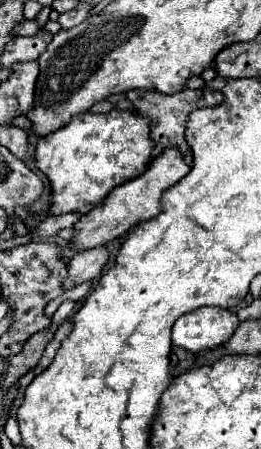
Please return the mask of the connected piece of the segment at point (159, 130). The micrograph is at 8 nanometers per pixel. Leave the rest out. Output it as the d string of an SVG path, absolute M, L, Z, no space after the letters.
M185 88L185 90L177 92L177 94L159 94L159 92L153 92L153 90L129 90L125 96L131 100L131 104L135 106L135 110L137 110L139 114L145 114L145 116L149 116L149 118L151 118L151 138L155 140L155 150L153 150L151 160L153 160L155 156L159 156L159 154L161 154L167 146L175 144L175 146L179 146L179 148L185 152L185 162L187 162L189 166L191 166L191 152L189 152L187 142L185 142L185 126L187 126L187 118L189 118L189 114L191 114L193 110L219 106L219 104L223 102L223 94L221 94L221 92L207 90L207 88L199 88L199 90L189 90L189 88Z

